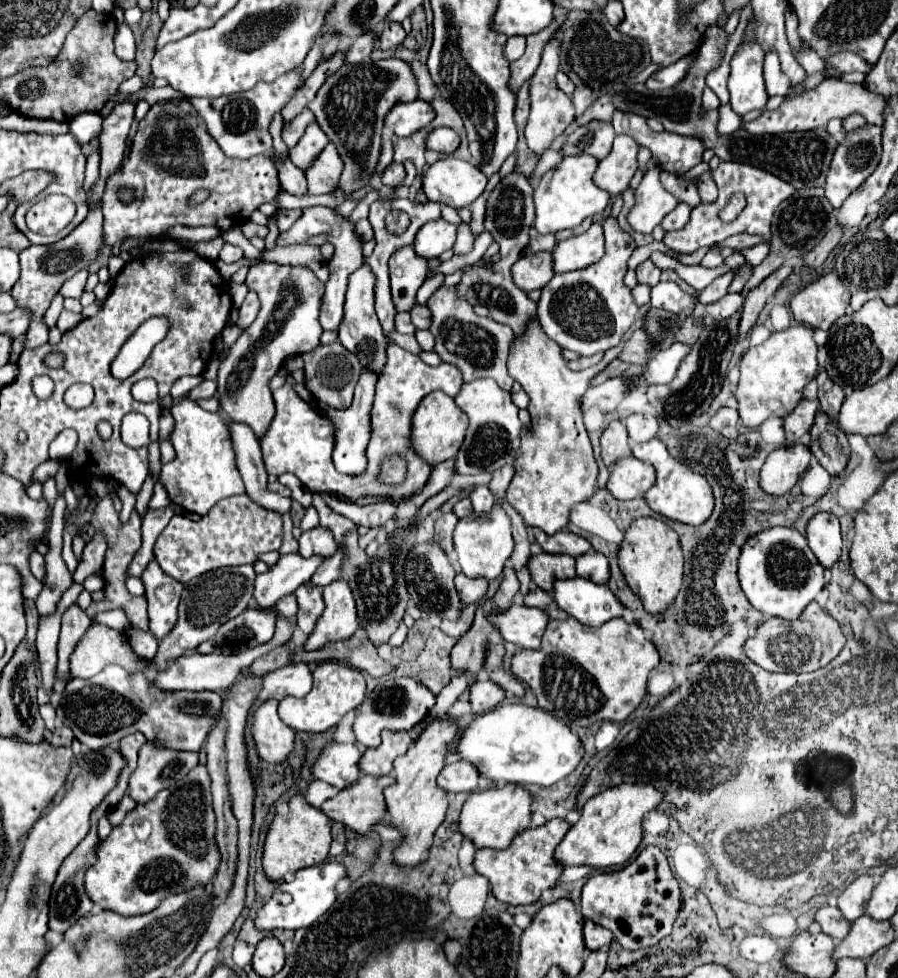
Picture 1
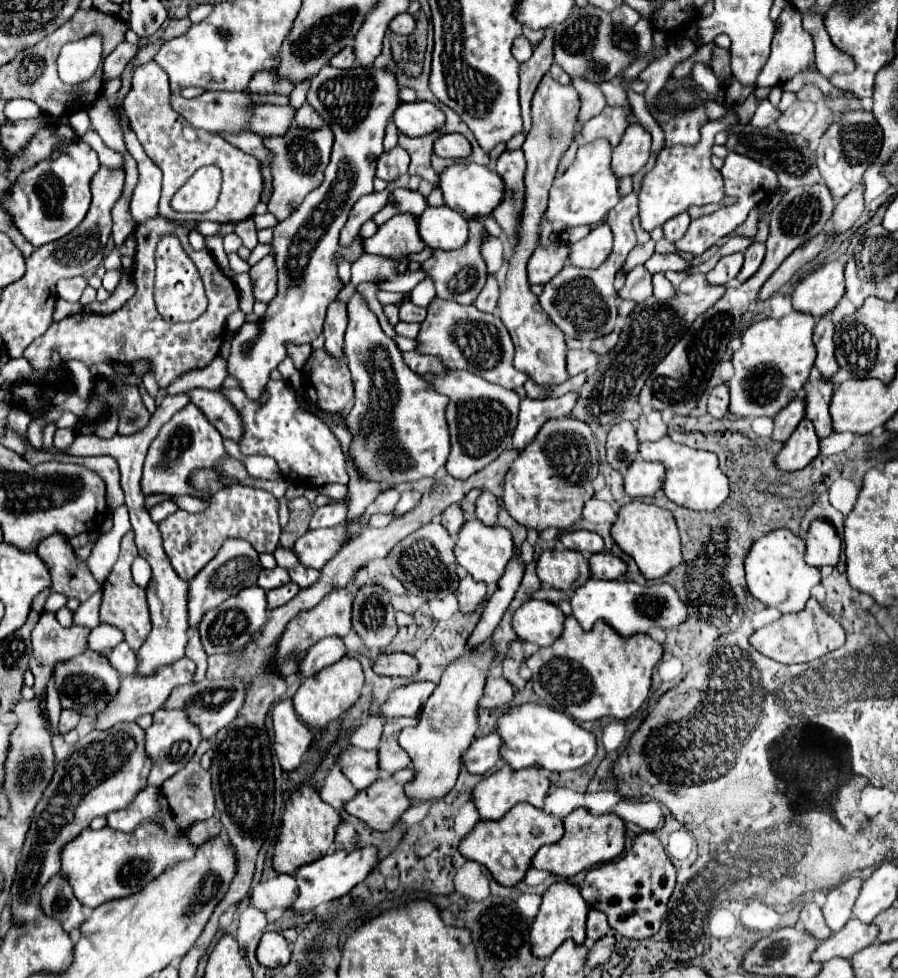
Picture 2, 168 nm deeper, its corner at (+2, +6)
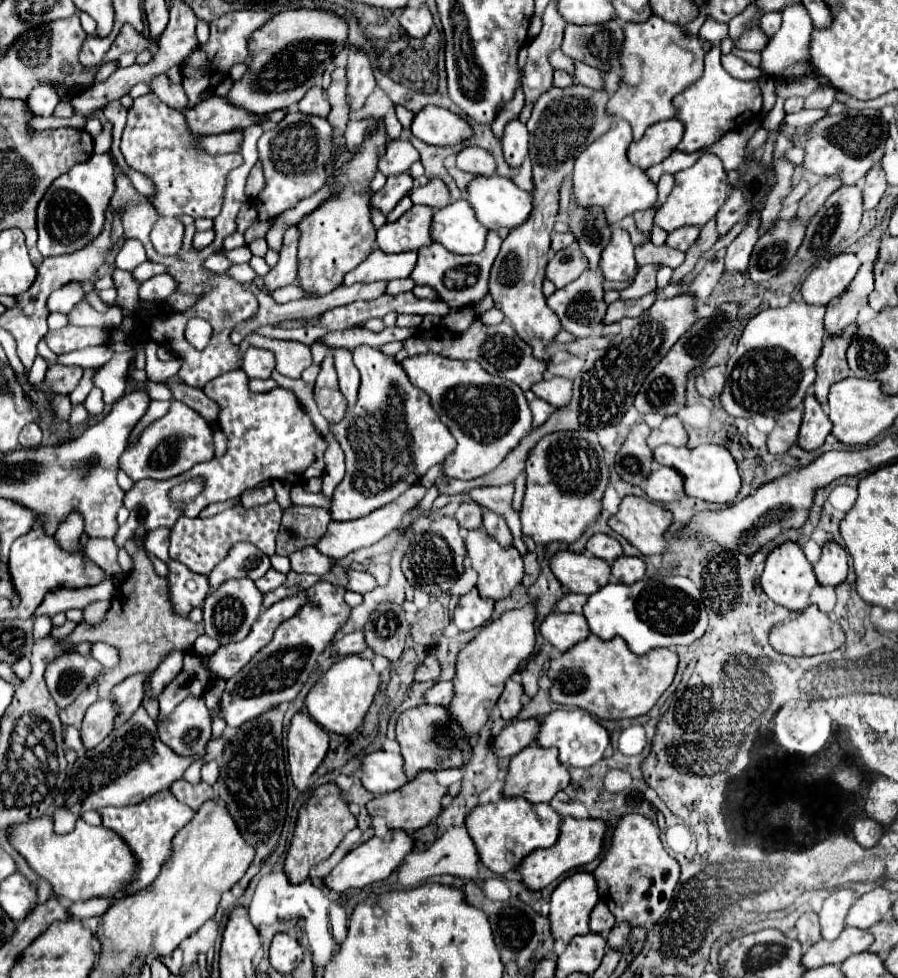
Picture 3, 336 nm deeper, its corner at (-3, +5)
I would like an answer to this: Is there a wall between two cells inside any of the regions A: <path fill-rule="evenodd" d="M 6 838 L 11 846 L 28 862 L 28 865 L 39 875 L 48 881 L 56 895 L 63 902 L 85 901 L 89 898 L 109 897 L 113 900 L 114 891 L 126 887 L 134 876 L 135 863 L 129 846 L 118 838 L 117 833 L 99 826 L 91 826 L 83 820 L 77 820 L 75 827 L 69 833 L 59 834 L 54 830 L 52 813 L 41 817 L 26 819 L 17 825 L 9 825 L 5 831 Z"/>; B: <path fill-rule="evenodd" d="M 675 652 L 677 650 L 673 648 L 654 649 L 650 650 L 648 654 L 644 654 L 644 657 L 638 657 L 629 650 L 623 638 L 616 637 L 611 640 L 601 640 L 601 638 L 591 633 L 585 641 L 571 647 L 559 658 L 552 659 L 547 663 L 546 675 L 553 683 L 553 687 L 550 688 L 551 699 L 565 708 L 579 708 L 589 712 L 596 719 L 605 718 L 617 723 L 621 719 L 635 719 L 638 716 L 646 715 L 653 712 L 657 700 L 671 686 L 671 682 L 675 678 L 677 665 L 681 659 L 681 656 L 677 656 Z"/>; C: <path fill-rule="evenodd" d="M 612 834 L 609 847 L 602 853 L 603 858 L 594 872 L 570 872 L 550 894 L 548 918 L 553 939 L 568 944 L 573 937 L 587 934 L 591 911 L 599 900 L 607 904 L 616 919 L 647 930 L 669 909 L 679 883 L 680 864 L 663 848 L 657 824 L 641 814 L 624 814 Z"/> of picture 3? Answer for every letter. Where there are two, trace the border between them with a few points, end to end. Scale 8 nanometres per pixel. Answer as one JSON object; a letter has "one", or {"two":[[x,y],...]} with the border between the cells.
{"A":"one","B":"one","C":{"two":[[592,872],[597,886],[600,899]]}}

